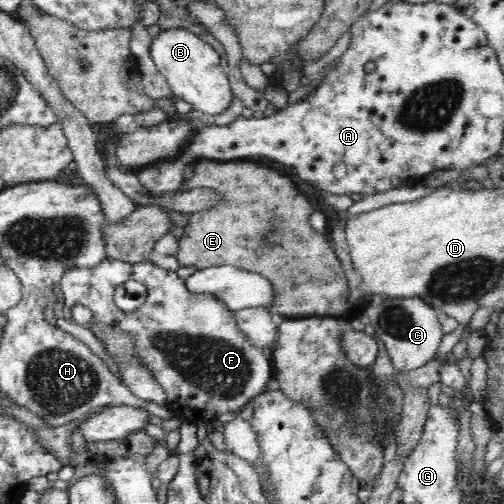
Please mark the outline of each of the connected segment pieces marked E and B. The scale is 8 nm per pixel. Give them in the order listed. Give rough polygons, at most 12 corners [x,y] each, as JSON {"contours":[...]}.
{"contours":[[[246,160],[193,164],[179,266],[265,276],[268,308],[340,318],[346,272],[288,176]],[[186,29],[150,49],[174,98],[204,114],[232,102],[214,48]]]}

